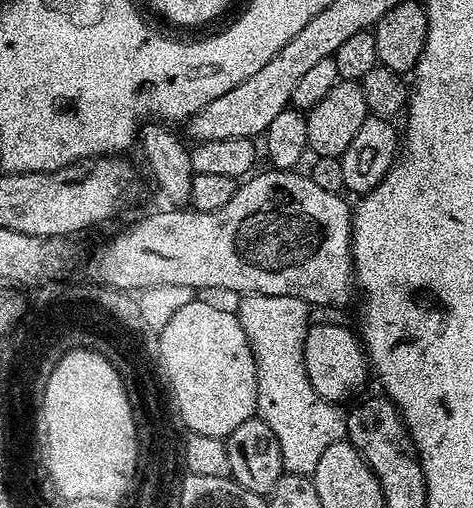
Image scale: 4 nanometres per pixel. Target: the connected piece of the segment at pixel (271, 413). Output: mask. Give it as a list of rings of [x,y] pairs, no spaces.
[[[247,295],[240,300],[238,311],[236,313],[237,320],[243,325],[243,333],[247,337],[247,341],[253,350],[253,356],[257,362],[257,409],[256,414],[267,425],[271,425],[271,433],[275,433],[275,437],[279,437],[279,449],[283,449],[283,465],[286,472],[290,475],[312,476],[316,465],[319,463],[319,457],[323,456],[331,445],[346,438],[345,434],[345,417],[346,412],[340,411],[342,408],[338,404],[327,401],[323,397],[319,397],[319,393],[315,393],[315,389],[311,385],[311,381],[307,377],[307,369],[305,368],[305,335],[311,326],[311,318],[309,319],[310,304],[304,303],[299,297],[279,297],[278,295]]]

